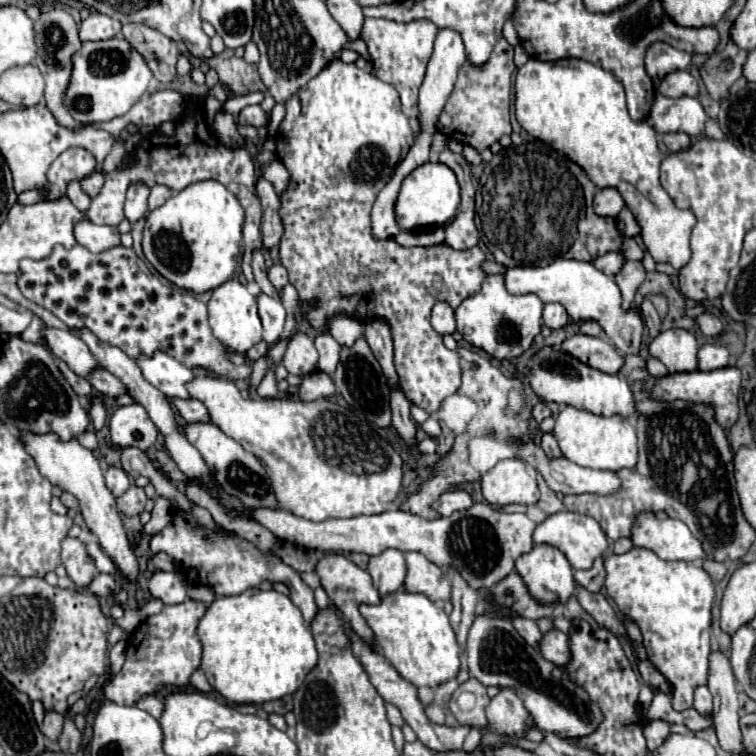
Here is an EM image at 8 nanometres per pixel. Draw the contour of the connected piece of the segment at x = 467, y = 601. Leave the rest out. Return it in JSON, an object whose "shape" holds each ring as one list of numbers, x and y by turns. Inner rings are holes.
{"shape":[[448,570,448,580,452,584,452,614,450,614,450,624,456,632,456,642,460,644,462,658,464,658,464,648,466,648,466,638,468,638,468,628,472,626,472,620,476,618,476,604,478,604,478,592,474,592,458,572]]}

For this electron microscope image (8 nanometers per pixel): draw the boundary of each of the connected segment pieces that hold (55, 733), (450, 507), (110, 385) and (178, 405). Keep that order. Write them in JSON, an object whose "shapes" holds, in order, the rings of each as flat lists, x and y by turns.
{"shapes":[[[46,712,44,724,42,724,44,736,48,740,52,740,52,742,58,742,58,738,62,734,62,728,64,728,64,716,62,714,56,714,56,712]],[[464,490,444,492,444,496,440,496,440,500,436,500,436,512,440,512,440,516,450,516,452,512,466,510,470,506,472,506,472,498]],[[94,368,90,372,90,376,88,376,88,382,92,384,92,388,96,392,100,392,104,396,110,396,110,398,116,398,116,396,126,392,124,384,116,376,112,376,108,370,104,370,104,368]],[[170,400,172,406,178,410,178,414,182,414,182,418,190,424,194,422,212,422,212,418,208,416,208,408,204,408,204,404,200,400]]]}

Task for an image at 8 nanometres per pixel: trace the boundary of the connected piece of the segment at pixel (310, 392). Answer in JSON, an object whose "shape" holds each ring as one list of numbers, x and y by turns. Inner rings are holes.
{"shape":[[312,372,312,374,304,376,304,380,300,384,300,390,298,390,298,396,304,402,312,402,312,400,318,400,318,398,332,396,334,392,336,392,334,380,328,374]]}

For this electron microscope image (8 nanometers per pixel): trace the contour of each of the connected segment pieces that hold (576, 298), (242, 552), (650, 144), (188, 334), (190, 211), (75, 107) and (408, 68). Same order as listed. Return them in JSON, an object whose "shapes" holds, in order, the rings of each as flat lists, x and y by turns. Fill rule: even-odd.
{"shapes":[[[556,258,552,264,544,268,542,266,506,268,504,280,506,280,506,290,510,294,536,294,542,302,560,302,574,322,596,320,616,348,620,348,624,354,638,354,644,330,640,314,634,310,626,312,620,308,622,298,618,284,600,270,596,270,590,262]],[[174,516,170,520,170,524,162,532,152,536,150,550,154,554,166,552,168,556,176,558,180,562,180,566,182,566,182,572,186,574,186,578,190,582,206,584,206,586,214,588,216,596,234,596,234,594,240,594,240,592,244,592,248,588,258,586,262,580,282,582,282,584,288,586,290,600,300,608,300,612,304,616,304,622,312,624,312,616,316,616,314,592,312,592,310,586,306,586,302,582,300,574,294,572,284,562,280,562,270,552,260,552,250,542,246,542,246,540,242,540,238,536,230,538,230,536,224,536,224,534,216,534,216,532,206,530,204,526,194,530,180,516],[206,536,208,536,208,540,206,540]],[[530,58,522,68,518,68,514,88,516,118,520,126,534,138,552,144,552,148,556,148,560,154,566,154,570,160,582,166,598,188,616,188,630,212,636,216,636,222,642,228,642,242,652,258,656,262,668,262,680,270,690,260,690,234,696,226,696,216,692,210,676,208,674,200,662,188,658,180,662,156,658,150,656,132,646,122,634,122,630,118,620,80,612,72,576,58,564,58,558,62,540,62]],[[80,244,70,250,56,246,52,256,44,260,20,260,16,286,30,302,50,310,68,328,88,328,132,360,136,360,136,356,152,356,152,352,160,350,190,370,208,368,212,376,234,382,246,380,252,372,250,364,234,366,228,360,228,348,210,332,204,302,192,292,174,290,158,272,150,270,132,248,122,244,98,254,88,252,88,248]],[[216,180,194,182,146,216,144,256,172,284,196,294,232,278,240,260,244,210,236,196]],[[110,38,102,42,84,42,82,48,72,56,72,76,66,88,64,104,70,116,80,124,108,122,116,116,126,114,146,92,152,78,144,58,132,54,130,44,124,38]],[[366,18,362,28,362,40,368,44,368,52,376,64,376,76,398,90,402,100,402,112,408,118,418,114,418,90,424,80,428,60,432,56,434,36,436,26,430,20,414,20,402,24,384,18]]]}

